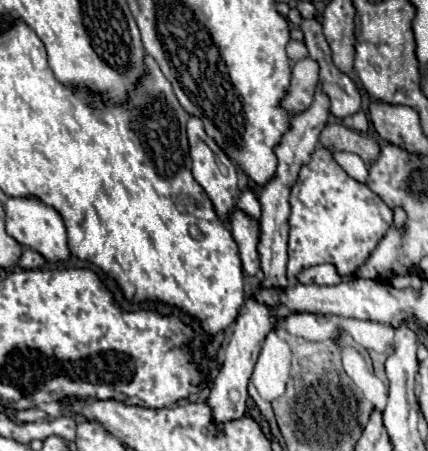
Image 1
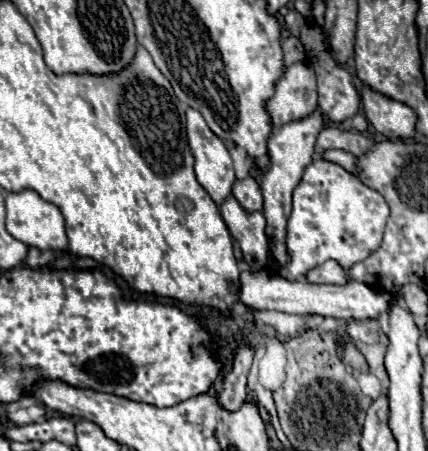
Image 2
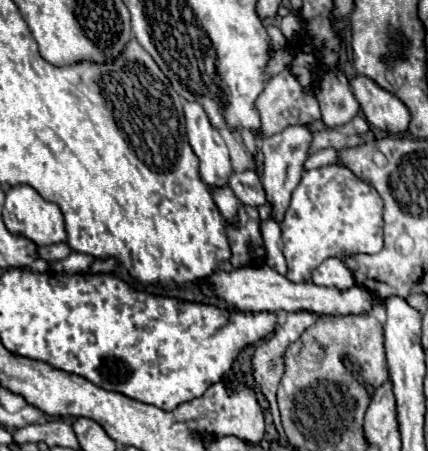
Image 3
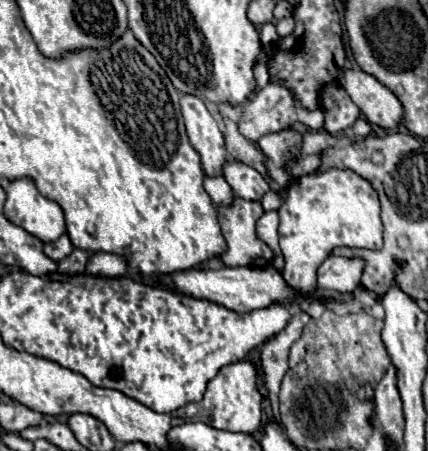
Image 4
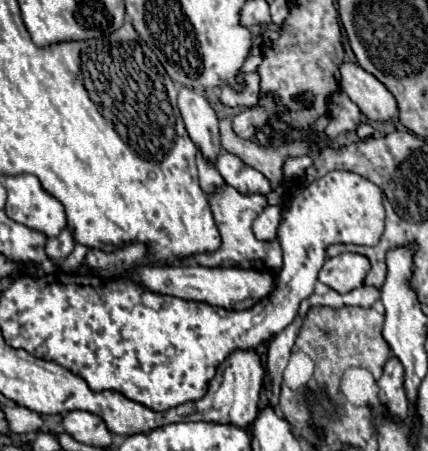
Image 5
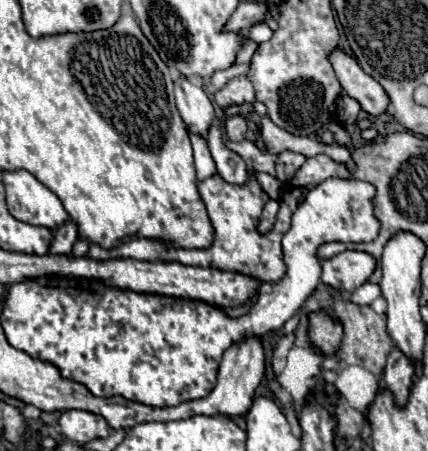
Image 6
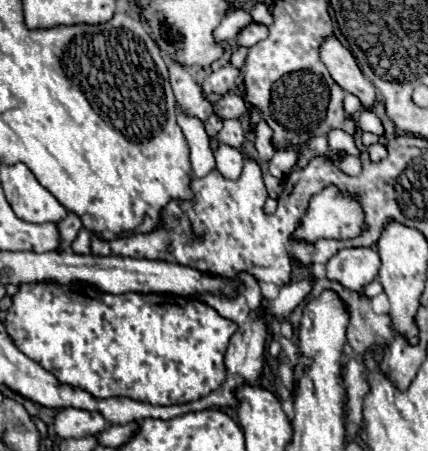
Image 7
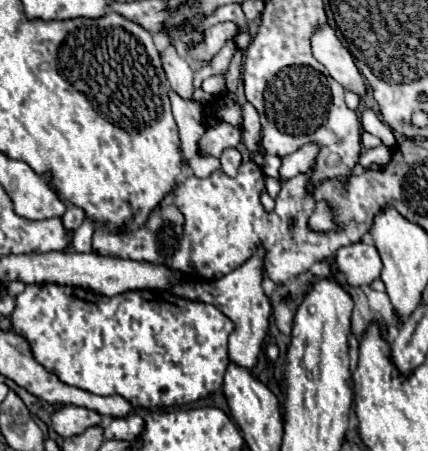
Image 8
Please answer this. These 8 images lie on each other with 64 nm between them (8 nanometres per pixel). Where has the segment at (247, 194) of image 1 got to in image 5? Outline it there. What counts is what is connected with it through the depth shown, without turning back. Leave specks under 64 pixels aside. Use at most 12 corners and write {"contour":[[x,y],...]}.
{"contour":[[226,150],[216,168],[238,192],[272,192],[264,174]]}

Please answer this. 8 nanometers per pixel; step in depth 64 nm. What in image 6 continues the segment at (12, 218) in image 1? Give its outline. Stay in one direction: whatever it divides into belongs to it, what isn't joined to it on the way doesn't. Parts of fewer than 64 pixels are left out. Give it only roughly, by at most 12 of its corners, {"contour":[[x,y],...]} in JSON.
{"contour":[[4,170],[16,220],[56,230],[60,198],[28,170]]}

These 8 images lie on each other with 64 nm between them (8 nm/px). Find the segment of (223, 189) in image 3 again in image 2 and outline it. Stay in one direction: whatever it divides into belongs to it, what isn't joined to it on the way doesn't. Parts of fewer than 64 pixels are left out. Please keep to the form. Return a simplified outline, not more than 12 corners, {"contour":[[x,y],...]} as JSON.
{"contour":[[230,194],[220,204],[252,270],[266,266],[264,212],[244,212]]}

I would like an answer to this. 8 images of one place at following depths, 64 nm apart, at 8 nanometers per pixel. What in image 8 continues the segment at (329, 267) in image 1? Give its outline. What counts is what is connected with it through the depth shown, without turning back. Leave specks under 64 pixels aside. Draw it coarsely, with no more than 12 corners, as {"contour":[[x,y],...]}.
{"contour":[[356,242],[334,256],[334,272],[350,286],[380,278],[374,244]]}

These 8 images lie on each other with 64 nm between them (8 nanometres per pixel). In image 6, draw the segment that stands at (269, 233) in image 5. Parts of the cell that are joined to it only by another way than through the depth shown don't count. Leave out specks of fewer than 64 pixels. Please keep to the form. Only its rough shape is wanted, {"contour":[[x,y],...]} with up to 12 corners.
{"contour":[[276,200],[265,204],[258,230],[265,234],[272,229],[279,210]]}

